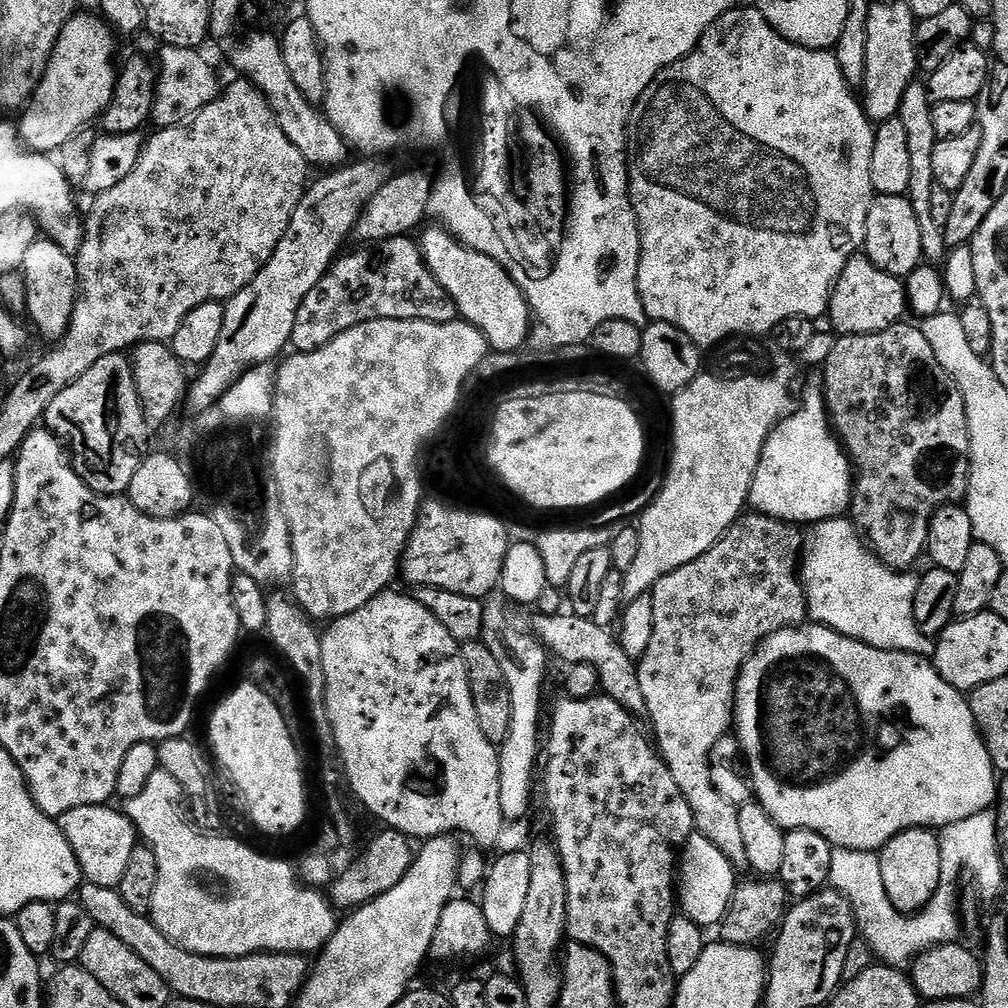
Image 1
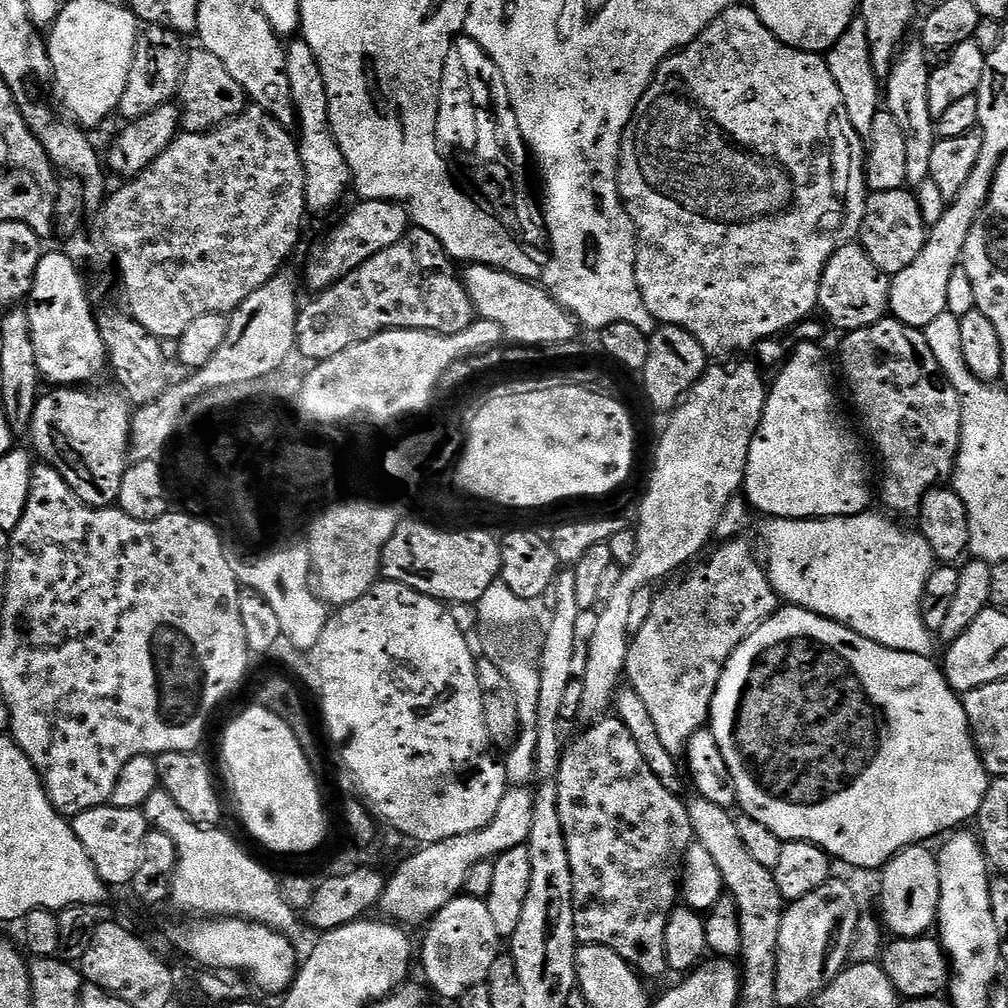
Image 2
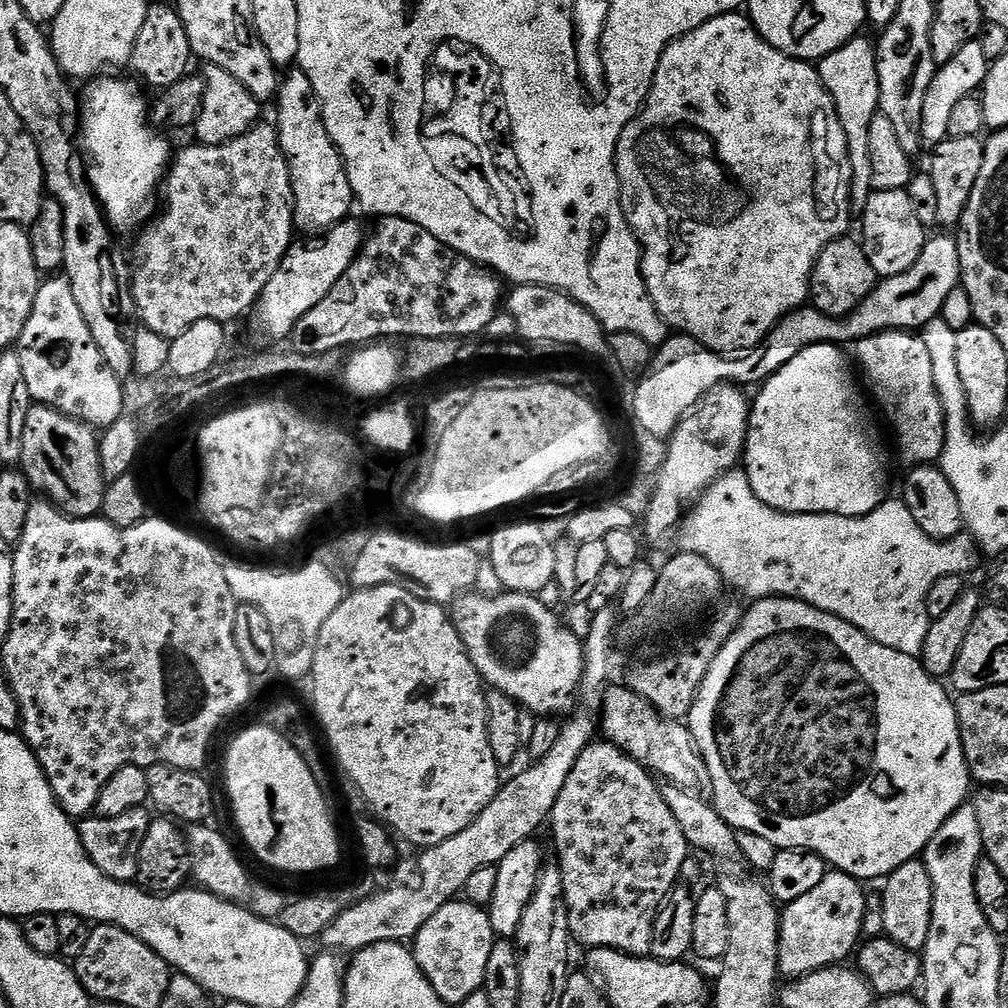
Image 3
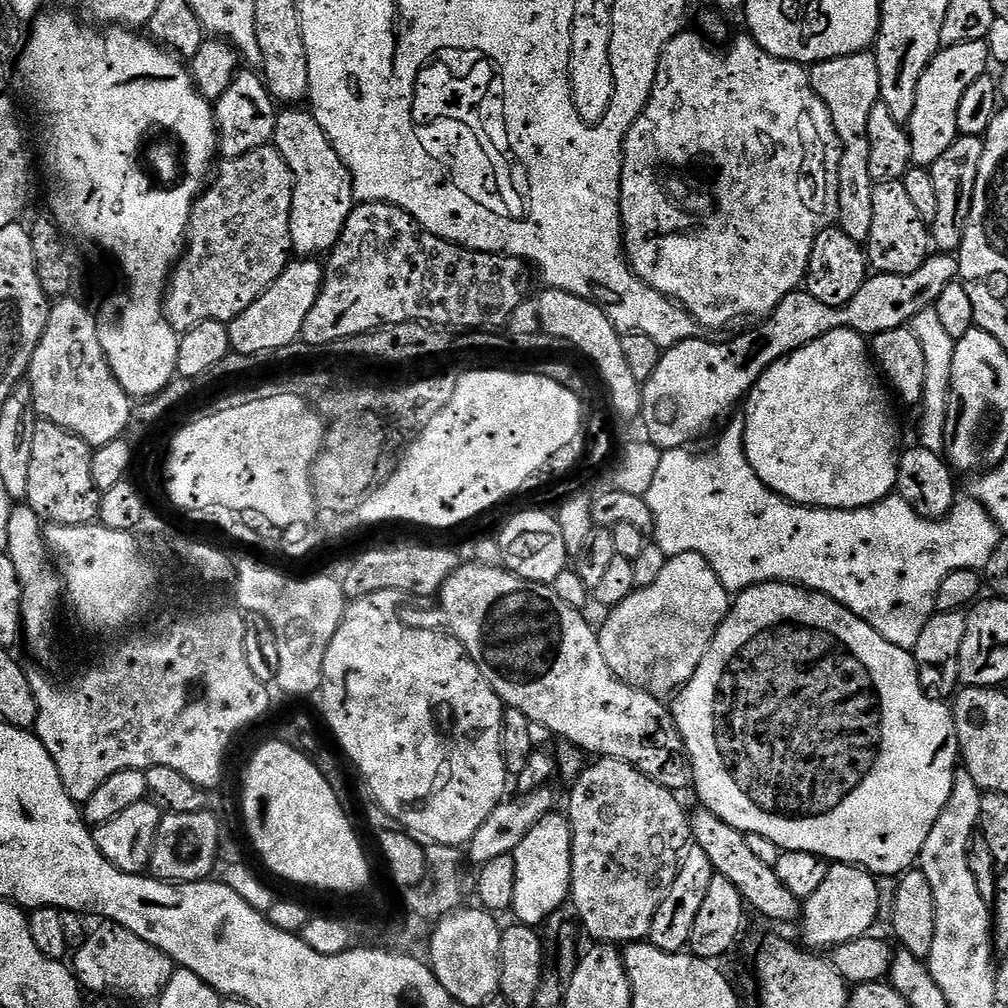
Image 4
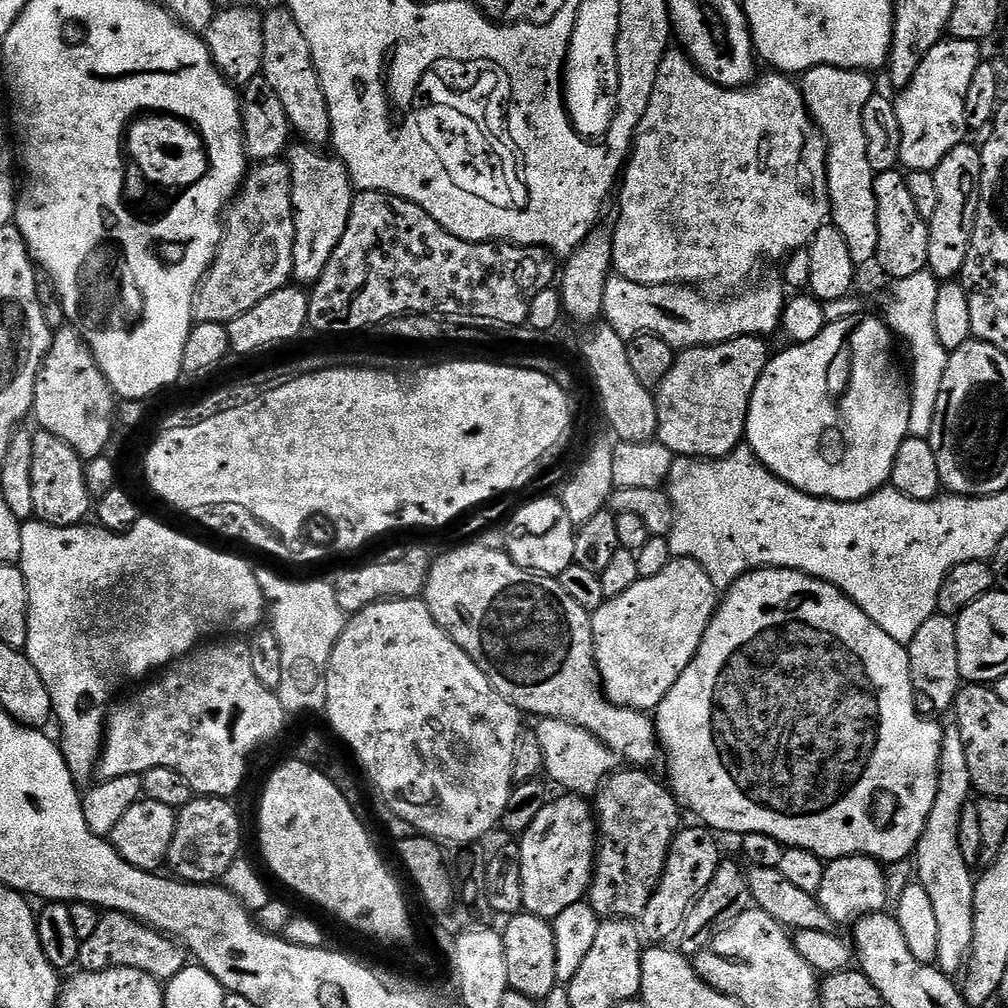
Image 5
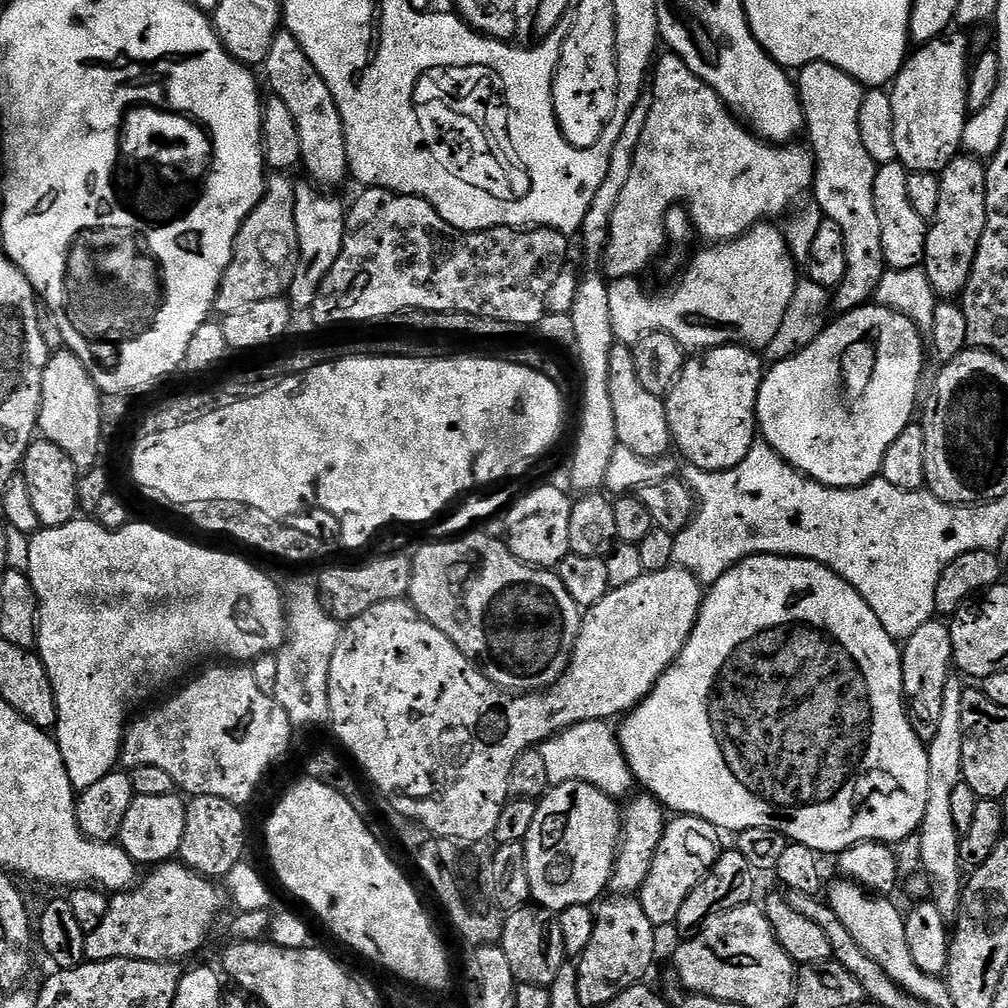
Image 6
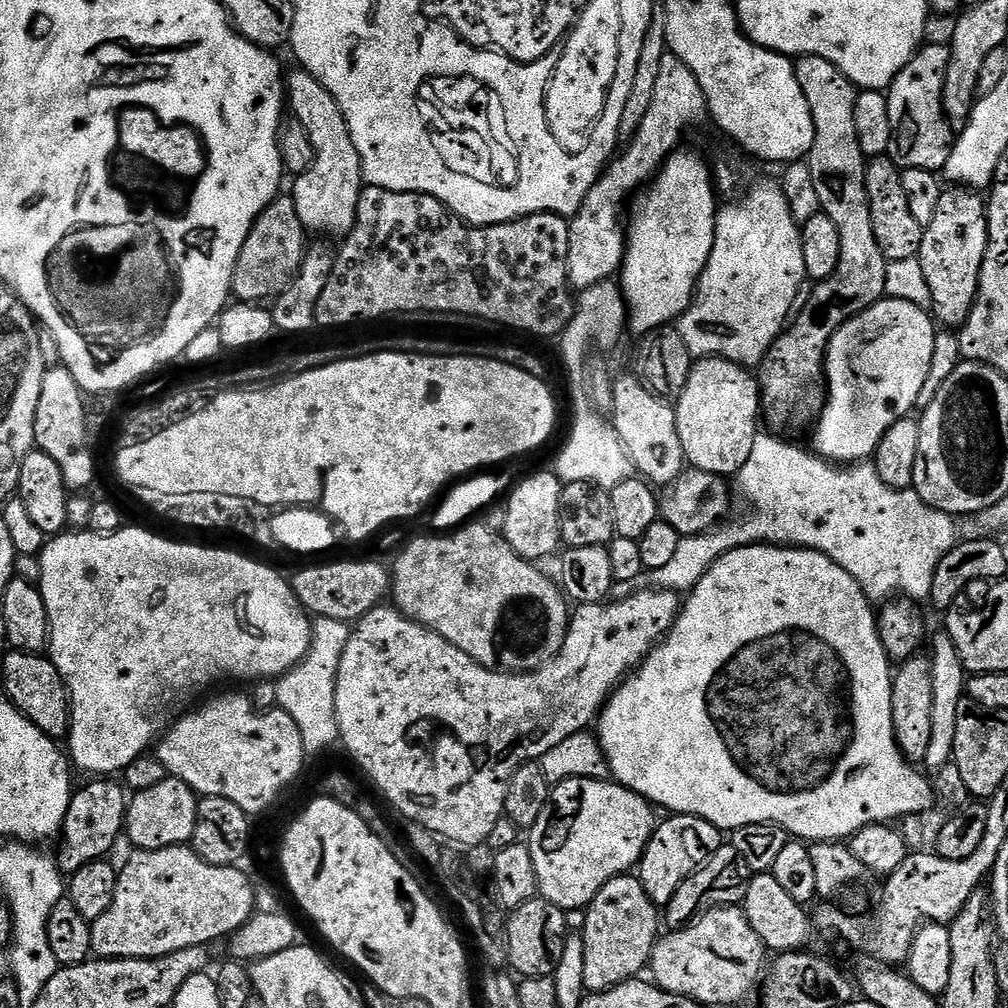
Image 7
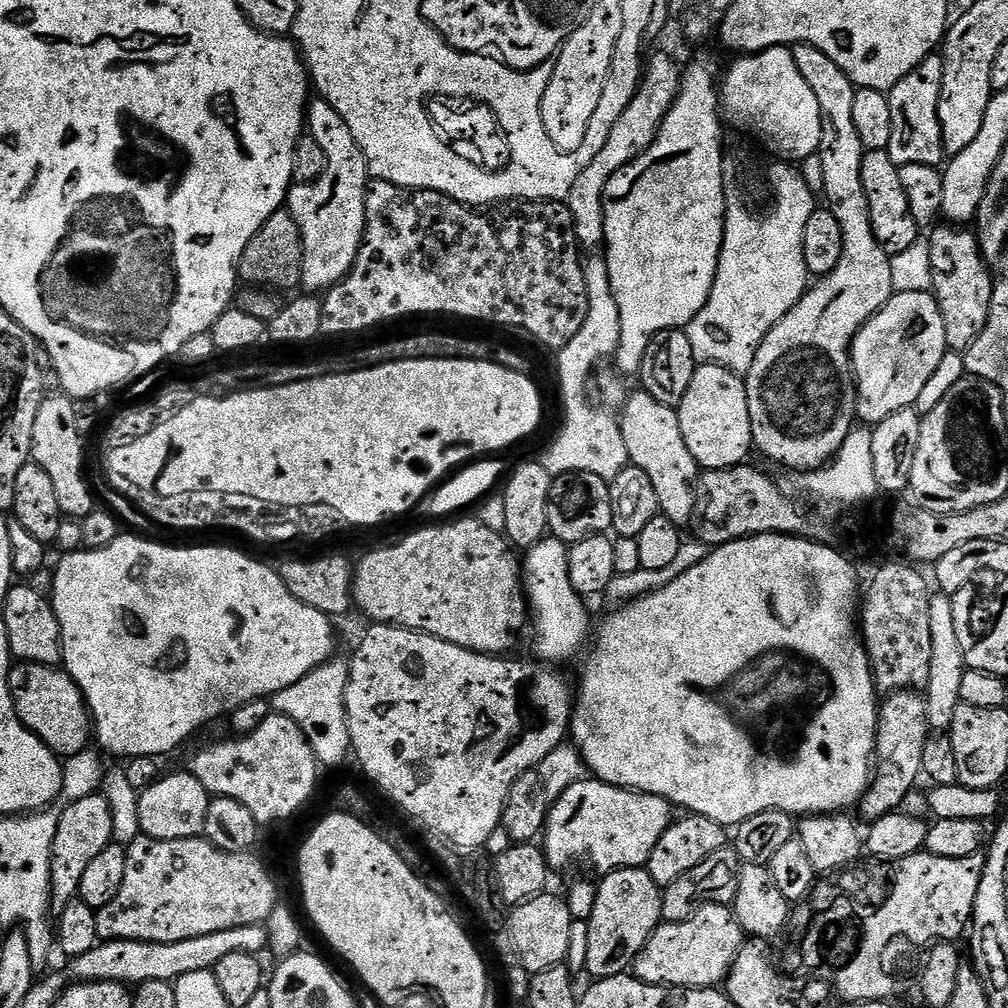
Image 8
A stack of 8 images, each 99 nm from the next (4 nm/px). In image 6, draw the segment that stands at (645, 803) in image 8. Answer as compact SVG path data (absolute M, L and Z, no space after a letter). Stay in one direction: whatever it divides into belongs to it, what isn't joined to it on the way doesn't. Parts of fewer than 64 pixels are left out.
M566 781L549 787L536 805L534 823L523 843L532 900L557 914L595 905L612 883L621 827L621 805L586 781Z

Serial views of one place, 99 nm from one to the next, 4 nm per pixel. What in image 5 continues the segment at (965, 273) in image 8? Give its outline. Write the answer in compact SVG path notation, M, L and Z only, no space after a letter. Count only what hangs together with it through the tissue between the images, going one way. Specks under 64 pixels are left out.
M971 142L954 146L954 150L950 150L950 154L946 154L942 162L938 162L932 177L938 186L938 210L934 210L934 218L928 221L930 254L927 271L935 274L941 282L952 282L963 273L966 254L972 241L972 227L978 214L982 186L980 148Z

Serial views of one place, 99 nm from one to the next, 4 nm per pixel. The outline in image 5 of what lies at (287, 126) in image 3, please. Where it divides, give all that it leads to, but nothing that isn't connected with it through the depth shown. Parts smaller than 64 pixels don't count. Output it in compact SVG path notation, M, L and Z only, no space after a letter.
M296 142L289 147L286 163L292 171L292 209L294 210L294 266L292 280L300 286L311 286L322 278L330 254L346 234L354 189L348 168L335 155L327 156L319 147Z

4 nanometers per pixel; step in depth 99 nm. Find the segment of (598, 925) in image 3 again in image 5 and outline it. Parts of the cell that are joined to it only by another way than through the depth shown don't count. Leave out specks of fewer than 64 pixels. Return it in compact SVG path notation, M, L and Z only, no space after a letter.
M617 770L613 772L599 787L599 791L594 796L594 815L596 817L596 831L598 833L598 843L596 845L596 862L592 869L592 884L588 887L588 895L586 900L592 905L598 916L604 920L631 920L639 921L640 916L646 910L646 905L650 903L650 898L654 898L654 890L658 890L658 882L662 882L662 874L666 870L666 858L670 846L674 842L677 832L682 827L680 821L680 812L682 813L681 805L678 803L675 796L663 783L659 784L654 777L651 776L651 771L648 770L628 770L632 772L623 772Z

